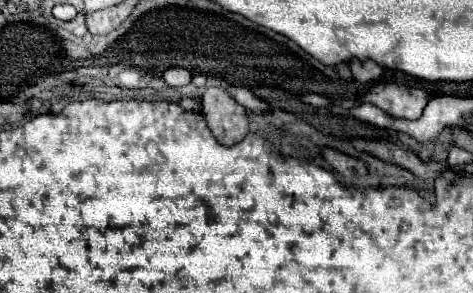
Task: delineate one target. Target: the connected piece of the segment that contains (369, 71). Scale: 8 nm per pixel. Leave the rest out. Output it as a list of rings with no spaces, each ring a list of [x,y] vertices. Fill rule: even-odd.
[[[356,60],[356,62],[350,64],[350,70],[352,70],[354,78],[356,78],[358,82],[362,82],[362,84],[376,82],[376,80],[382,76],[382,72],[384,72],[382,66],[378,66],[378,64],[372,62],[372,60],[366,60],[366,62]]]

